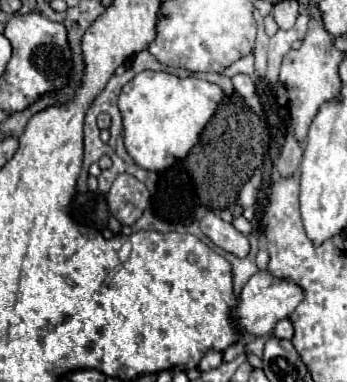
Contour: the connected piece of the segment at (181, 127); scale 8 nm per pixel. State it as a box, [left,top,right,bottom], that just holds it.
[118,70,224,172]

